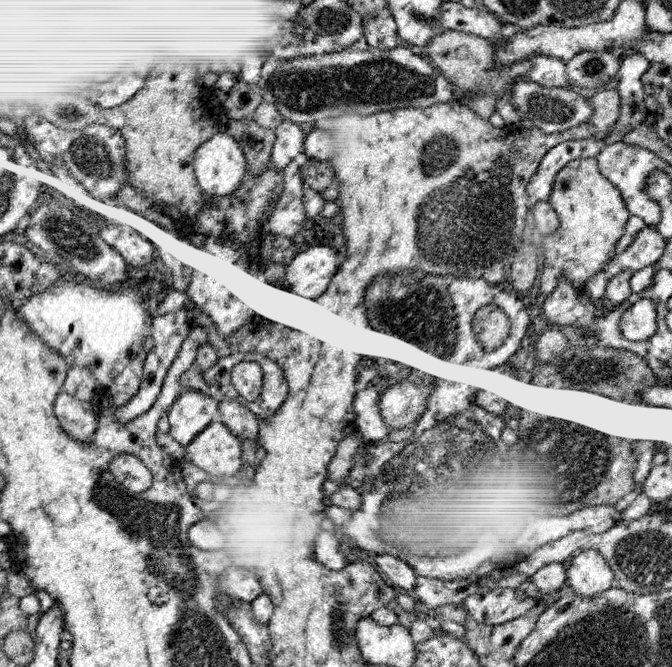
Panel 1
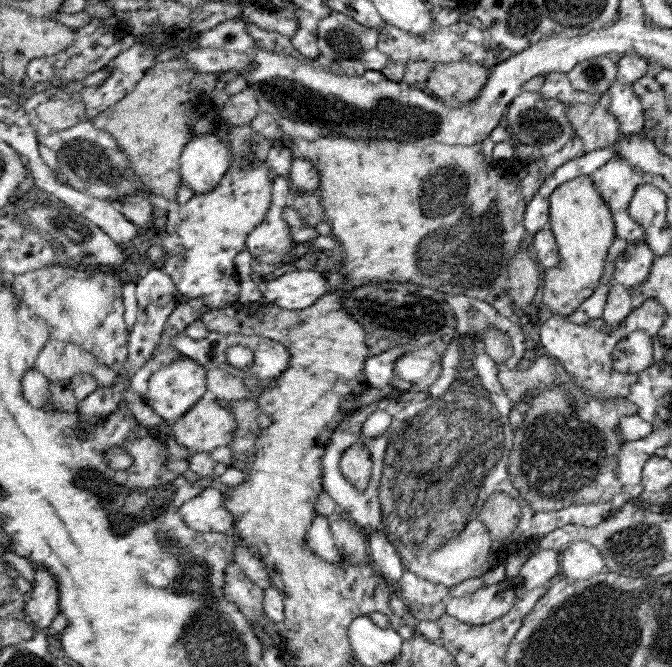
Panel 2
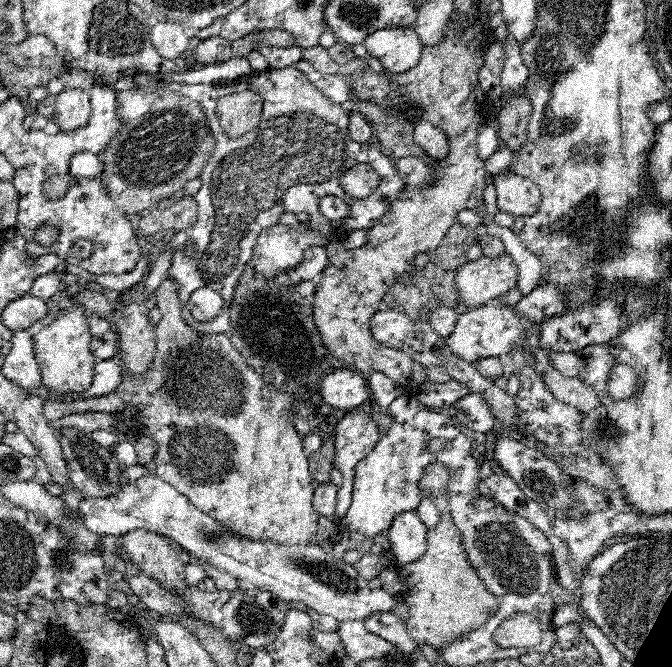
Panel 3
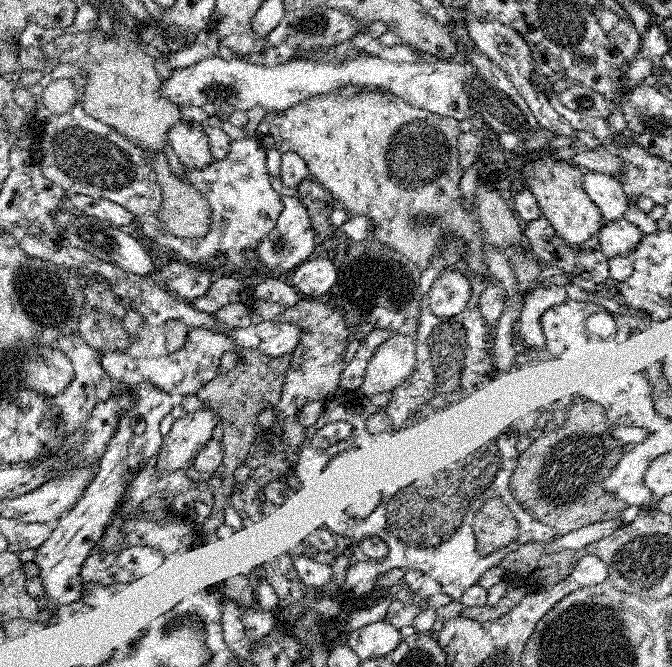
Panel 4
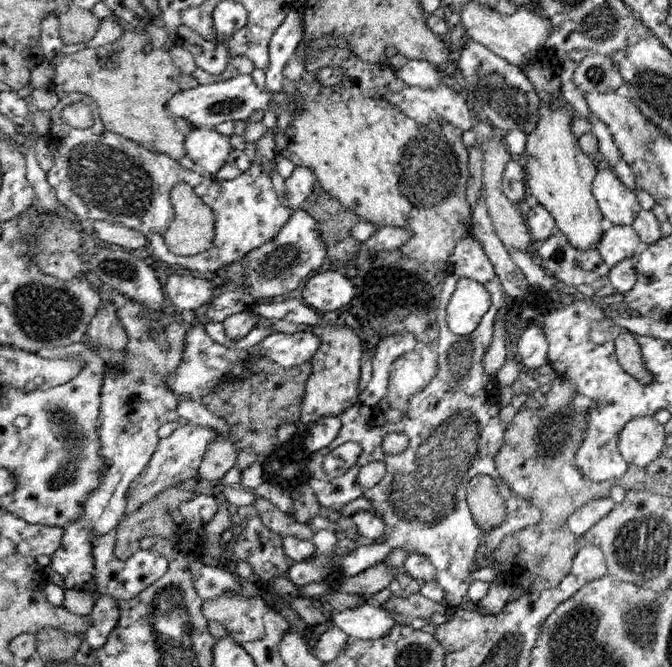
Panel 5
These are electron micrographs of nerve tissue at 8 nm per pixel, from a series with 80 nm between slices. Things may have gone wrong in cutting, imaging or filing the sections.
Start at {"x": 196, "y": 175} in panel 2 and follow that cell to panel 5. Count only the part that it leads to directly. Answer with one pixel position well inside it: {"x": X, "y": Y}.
{"x": 208, "y": 150}

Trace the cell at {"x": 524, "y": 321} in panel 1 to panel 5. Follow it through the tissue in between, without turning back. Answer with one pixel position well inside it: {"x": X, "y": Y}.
{"x": 453, "y": 421}

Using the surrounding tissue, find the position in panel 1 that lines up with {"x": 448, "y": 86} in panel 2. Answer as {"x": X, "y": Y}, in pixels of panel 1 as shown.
{"x": 443, "y": 51}

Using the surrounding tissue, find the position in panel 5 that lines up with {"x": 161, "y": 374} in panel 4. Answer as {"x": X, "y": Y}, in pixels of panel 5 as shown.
{"x": 161, "y": 383}

